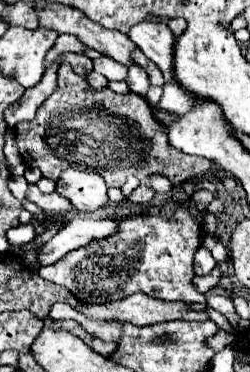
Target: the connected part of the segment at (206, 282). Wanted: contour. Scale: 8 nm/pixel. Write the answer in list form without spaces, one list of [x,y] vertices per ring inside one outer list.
[[[216,265],[208,275],[202,275],[202,277],[196,275],[196,277],[192,279],[192,283],[194,283],[194,287],[196,287],[200,293],[208,293],[212,287],[218,285],[220,277],[222,277],[222,271],[220,271],[220,267]]]

